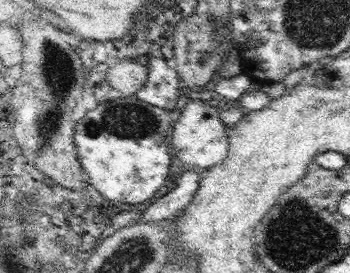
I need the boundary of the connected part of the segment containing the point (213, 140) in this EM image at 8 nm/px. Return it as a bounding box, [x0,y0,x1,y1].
[173,97,229,173]

